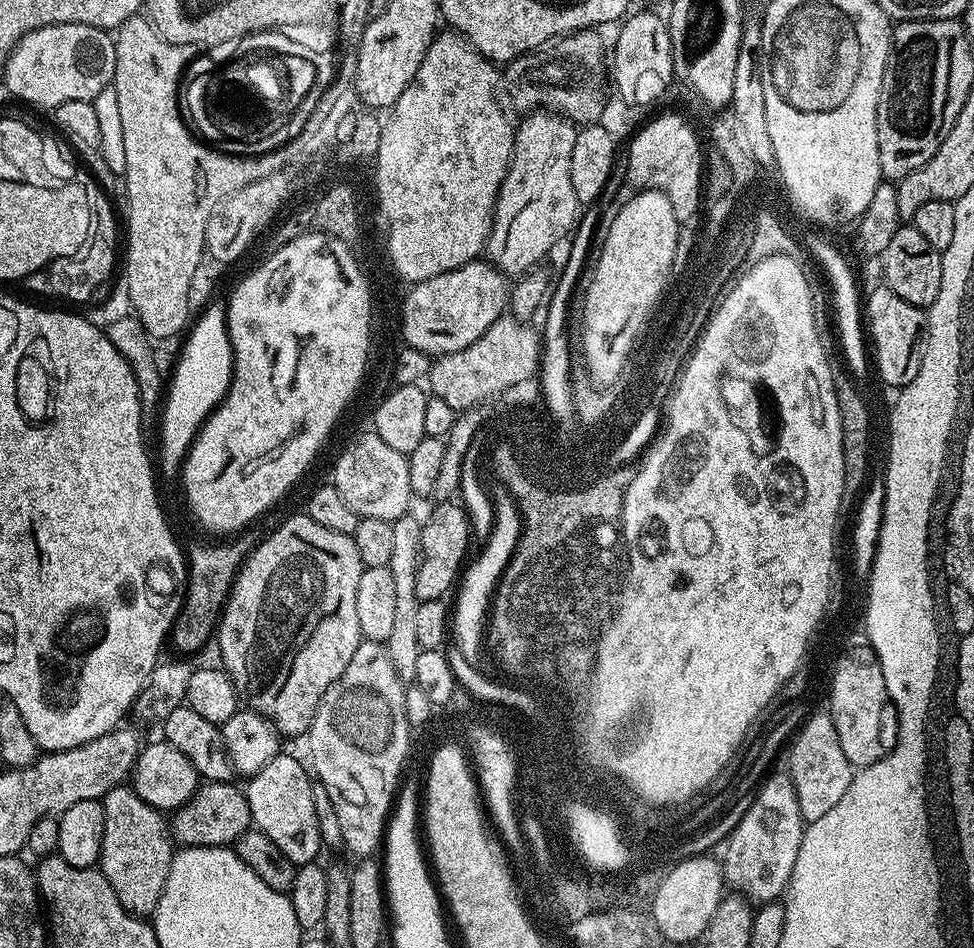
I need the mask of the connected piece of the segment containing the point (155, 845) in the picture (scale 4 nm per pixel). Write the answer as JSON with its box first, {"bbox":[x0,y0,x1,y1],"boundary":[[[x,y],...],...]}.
{"bbox":[99,786,174,918],"boundary":[[[131,786],[110,790],[102,803],[107,824],[99,871],[104,873],[106,882],[114,886],[114,892],[118,894],[118,900],[125,910],[141,918],[155,917],[160,900],[164,897],[164,888],[168,885],[174,859],[169,821],[161,809],[147,804]]]}

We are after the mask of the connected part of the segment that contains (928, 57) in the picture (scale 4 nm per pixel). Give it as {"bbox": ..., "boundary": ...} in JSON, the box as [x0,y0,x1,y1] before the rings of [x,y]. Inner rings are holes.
{"bbox":[876,20,958,182],"boundary":[[[901,20],[893,27],[892,45],[888,51],[886,58],[886,66],[882,74],[882,90],[878,98],[878,118],[876,119],[876,129],[878,130],[878,166],[880,167],[881,177],[888,182],[899,182],[909,176],[914,170],[918,170],[922,166],[926,166],[926,162],[930,162],[930,158],[934,158],[934,154],[938,150],[942,133],[946,128],[946,119],[944,120],[944,107],[948,104],[948,80],[947,76],[952,72],[952,39],[955,38],[956,32],[958,36],[958,28],[952,20]]]}

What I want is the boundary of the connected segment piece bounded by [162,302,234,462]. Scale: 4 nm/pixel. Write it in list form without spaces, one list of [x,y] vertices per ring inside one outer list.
[[[209,303],[199,313],[200,321],[191,329],[192,337],[176,364],[176,373],[170,376],[170,387],[166,392],[166,403],[162,408],[162,419],[164,418],[164,456],[168,460],[183,461],[188,455],[188,450],[200,431],[205,420],[216,411],[221,400],[228,395],[228,385],[232,383],[232,342],[228,338],[228,322],[226,319],[226,308],[223,303]]]

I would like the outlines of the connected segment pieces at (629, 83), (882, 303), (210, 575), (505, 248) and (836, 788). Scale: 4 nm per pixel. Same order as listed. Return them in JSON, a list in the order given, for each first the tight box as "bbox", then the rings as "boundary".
[{"bbox":[610,12,674,110],"boundary":[[[640,12],[637,16],[631,16],[619,25],[621,28],[616,40],[614,36],[614,61],[610,66],[610,74],[616,78],[615,95],[632,108],[642,110],[647,104],[662,99],[667,94],[672,80],[674,81],[672,35],[661,17],[659,20],[650,12]]]},{"bbox":[862,286,926,386],"boundary":[[[879,286],[866,296],[862,312],[866,317],[866,336],[870,341],[870,352],[874,357],[874,368],[888,384],[903,386],[911,382],[914,374],[918,374],[920,353],[922,351],[922,333],[926,328],[926,312],[923,308],[915,308],[898,294],[894,294],[887,286]]]},{"bbox":[170,535,258,658],"boundary":[[[241,535],[239,538],[232,538],[229,540],[232,540],[229,542],[229,544],[192,544],[187,545],[186,548],[186,563],[188,565],[188,583],[186,585],[186,591],[184,594],[184,604],[180,607],[180,612],[176,616],[176,622],[172,625],[172,630],[170,633],[170,644],[173,644],[174,647],[177,648],[179,655],[184,658],[191,658],[196,655],[198,652],[203,652],[205,649],[209,647],[208,643],[213,643],[214,637],[217,635],[218,632],[218,625],[220,622],[221,615],[224,611],[224,605],[228,603],[228,593],[232,590],[232,585],[236,582],[236,574],[240,571],[240,565],[244,563],[245,560],[248,559],[251,551],[253,548],[256,547],[258,540],[257,537],[254,538],[252,536],[244,536]]]},{"bbox":[486,110,578,278],"boundary":[[[541,110],[534,113],[532,118],[524,119],[524,122],[519,130],[517,130],[516,141],[512,147],[512,165],[508,167],[508,173],[506,178],[502,182],[500,187],[500,193],[496,199],[496,212],[492,215],[492,233],[488,235],[488,243],[486,245],[486,256],[490,261],[490,264],[497,272],[503,274],[508,278],[519,278],[524,275],[525,272],[531,272],[537,267],[536,264],[539,260],[543,261],[549,250],[554,246],[554,242],[565,239],[573,231],[574,225],[578,220],[578,203],[575,198],[573,183],[570,180],[570,164],[571,154],[574,151],[574,144],[578,128],[575,123],[571,120],[564,119],[563,116],[557,116],[551,111]]]},{"bbox":[786,711,854,822],"boundary":[[[827,711],[816,712],[800,728],[800,733],[796,736],[796,741],[792,744],[792,749],[788,752],[788,768],[786,775],[793,784],[797,794],[798,810],[804,822],[811,822],[822,818],[822,814],[827,814],[832,807],[838,806],[838,798],[846,794],[854,775],[854,765],[846,758],[846,753],[842,751],[842,746],[838,742],[838,730],[834,730],[834,722]]]}]

